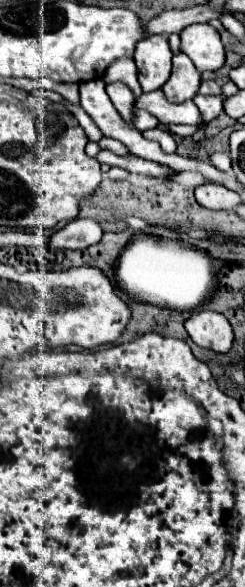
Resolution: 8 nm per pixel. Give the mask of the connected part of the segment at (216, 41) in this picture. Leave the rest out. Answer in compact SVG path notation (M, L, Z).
M188 25L180 33L180 51L186 53L200 71L216 71L224 65L224 45L220 33L208 25Z

